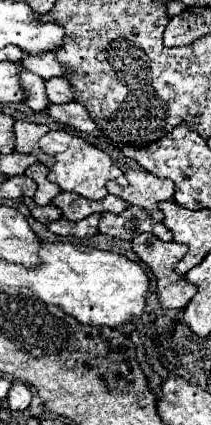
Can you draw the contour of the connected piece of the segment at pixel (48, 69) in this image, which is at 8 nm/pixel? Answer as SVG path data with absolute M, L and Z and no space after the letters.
M26 54L24 60L26 68L32 72L32 74L38 74L42 80L50 80L50 78L56 78L56 76L64 76L64 66L58 62L56 56L50 54L40 54L40 56L32 56L32 54Z

